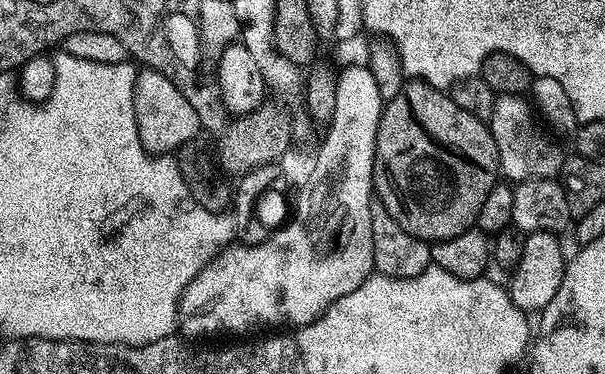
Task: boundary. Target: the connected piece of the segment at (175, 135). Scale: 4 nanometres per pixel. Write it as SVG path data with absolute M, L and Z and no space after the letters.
M141 68L134 76L133 115L142 148L150 156L162 157L195 140L201 132L199 115L167 76L154 69Z

